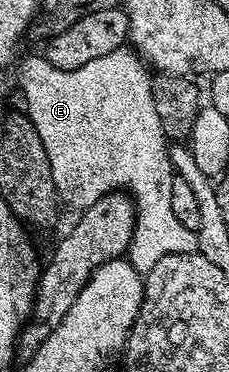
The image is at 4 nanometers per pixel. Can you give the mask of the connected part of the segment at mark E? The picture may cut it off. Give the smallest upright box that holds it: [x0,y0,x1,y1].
[17,48,199,274]

